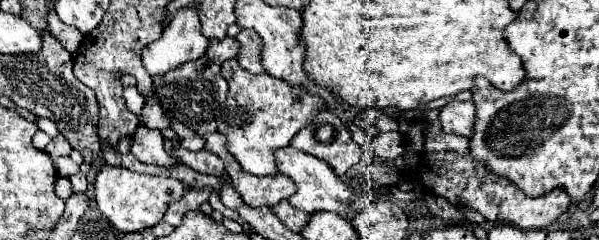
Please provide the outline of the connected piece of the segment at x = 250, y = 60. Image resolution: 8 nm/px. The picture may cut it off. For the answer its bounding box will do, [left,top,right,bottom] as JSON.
[234,29,264,73]

